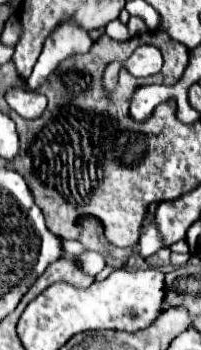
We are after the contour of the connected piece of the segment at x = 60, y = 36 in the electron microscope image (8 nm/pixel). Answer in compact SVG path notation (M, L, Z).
M68 20L62 22L44 42L44 50L30 74L30 78L26 80L28 88L36 90L42 82L46 82L46 78L56 70L56 66L72 56L72 54L82 54L88 52L92 46L92 40L88 36L88 32L82 26L76 26L76 22Z

